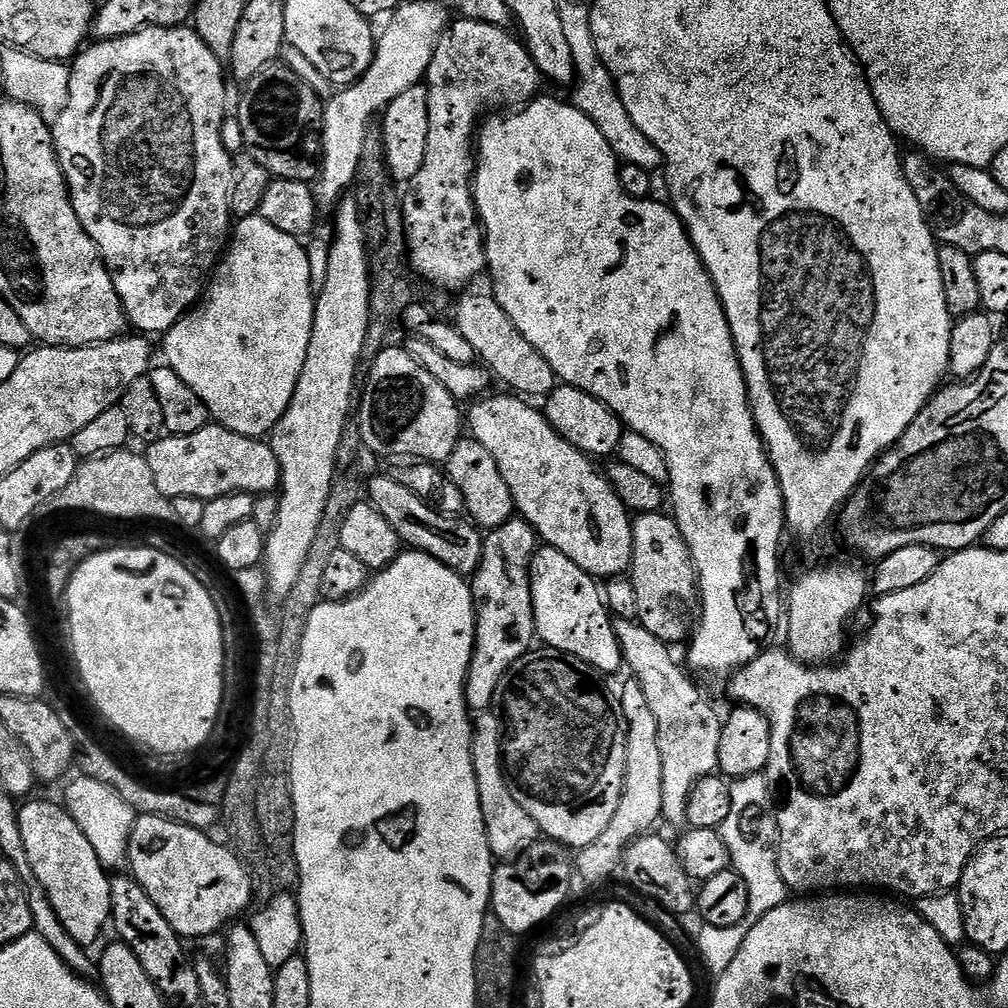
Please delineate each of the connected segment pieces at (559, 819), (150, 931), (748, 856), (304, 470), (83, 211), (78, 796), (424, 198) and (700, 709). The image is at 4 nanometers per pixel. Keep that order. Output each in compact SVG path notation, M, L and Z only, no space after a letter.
M547 646L537 647L535 650L526 653L502 678L502 682L496 691L494 701L495 711L498 713L504 730L504 766L514 791L518 798L518 806L534 818L534 822L540 827L541 833L547 839L556 840L569 850L579 850L590 846L606 826L610 826L610 818L614 818L614 810L618 810L620 795L624 789L624 771L626 770L626 734L624 733L624 722L618 711L618 704L615 699L608 697L608 692L604 689L604 684L600 680L595 668L592 668L582 658L574 658L574 654L559 652Z
M116 874L110 878L111 882L111 921L112 928L116 930L117 936L123 943L128 944L134 954L138 957L138 962L145 967L146 974L149 975L150 980L157 986L160 994L165 999L174 1000L180 998L188 1004L195 1004L200 1000L200 990L198 978L196 976L195 968L191 957L183 946L185 944L183 939L177 934L166 918L158 911L158 906L150 901L150 896L146 894L142 886L137 883L132 877L126 874Z
M763 775L743 776L731 785L731 790L730 814L726 814L726 822L720 824L718 831L726 844L731 871L737 872L742 882L746 882L746 890L750 890L750 906L746 906L746 918L742 918L742 922L737 922L735 926L715 928L704 924L697 934L696 948L713 974L724 972L726 966L734 962L746 934L750 934L750 930L754 930L754 926L758 926L758 922L770 914L770 910L786 903L790 896L790 889L782 882L782 874L778 870L777 805L767 779Z
M352 198L341 200L334 215L336 215L336 237L331 237L330 240L329 276L316 296L316 313L312 323L310 346L306 350L306 362L302 366L302 374L298 378L298 386L294 390L294 398L290 398L286 414L282 414L282 418L270 433L270 443L280 467L278 489L280 505L278 522L266 536L262 564L266 569L267 591L271 595L273 592L276 596L288 596L295 590L296 583L304 572L304 563L307 562L308 555L316 544L320 523L324 520L324 514L329 511L328 499L335 472L335 455L338 452L343 427L350 417L348 407L354 402L352 392L356 388L355 368L362 354L367 327L370 326L371 266L368 236L364 233L366 225L359 217L359 210Z
M181 26L179 28L143 28L129 36L119 36L113 40L100 40L96 42L93 48L91 48L91 46L85 47L70 64L70 98L66 102L66 110L62 110L62 118L58 118L58 122L51 125L52 141L56 147L56 157L62 166L62 174L68 183L68 192L72 195L72 205L78 214L78 222L82 222L82 226L86 230L86 234L90 234L94 246L98 246L100 257L104 259L104 264L108 268L110 278L114 282L114 290L122 302L128 323L140 334L149 334L148 332L163 334L168 332L187 312L192 311L192 309L196 307L198 301L203 297L206 291L206 285L209 283L212 273L216 271L216 265L220 263L226 251L226 245L230 240L228 231L231 230L232 223L234 223L232 214L232 183L236 177L236 169L234 167L233 153L228 152L222 140L223 122L226 117L224 107L228 104L228 88L224 85L224 76L226 80L226 68L222 63L221 57L216 56L214 50L210 50L210 46L206 46L206 42L202 42L202 38L196 33L195 27L192 26Z
M77 775L75 779L69 779L63 785L63 787L65 786L64 797L62 797L64 807L68 809L74 822L78 822L78 830L82 830L82 834L86 834L90 846L94 846L94 854L98 854L105 869L123 869L128 862L130 830L136 824L137 812L107 784L81 775Z
M453 19L442 34L428 67L426 84L430 102L430 138L426 138L426 162L422 162L422 170L418 170L418 174L407 181L408 193L404 192L402 196L406 260L411 271L413 268L426 283L433 284L436 288L445 288L448 292L456 292L455 294L463 293L467 289L464 287L475 276L483 277L488 266L484 230L480 215L476 212L474 195L474 137L478 125L486 114L503 109L500 108L503 104L523 106L529 100L535 100L542 92L542 77L538 66L534 66L534 60L524 49L523 43L510 33L508 28L490 26L486 22Z
M616 620L616 637L620 643L620 652L624 656L624 664L629 668L631 679L642 686L646 694L646 703L658 721L658 750L662 750L662 810L663 819L672 824L684 824L688 818L688 795L702 778L713 775L718 769L718 742L720 741L721 717L716 717L712 704L696 689L696 684L687 676L689 673L676 665L672 657L673 649L663 644L650 630L646 630L635 620Z

